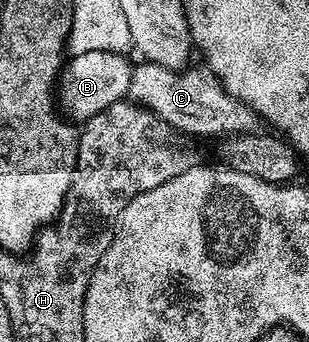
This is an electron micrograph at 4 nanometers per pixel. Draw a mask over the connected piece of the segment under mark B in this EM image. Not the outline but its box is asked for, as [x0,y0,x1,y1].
[57,52,133,122]

